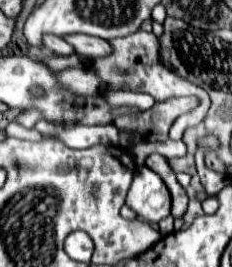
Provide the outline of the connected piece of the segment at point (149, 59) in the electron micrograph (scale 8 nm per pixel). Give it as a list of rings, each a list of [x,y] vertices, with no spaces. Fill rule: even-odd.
[[[139,30],[139,32],[135,32],[131,36],[125,36],[125,38],[113,38],[113,40],[109,40],[109,44],[113,46],[111,54],[101,56],[101,58],[93,58],[93,60],[87,62],[89,70],[93,70],[105,84],[121,88],[121,90],[131,90],[131,92],[133,90],[135,92],[147,92],[155,100],[167,100],[167,98],[173,98],[173,96],[197,96],[201,100],[201,104],[193,112],[189,112],[185,116],[179,116],[173,122],[173,126],[169,130],[171,140],[181,140],[185,128],[199,124],[207,116],[209,94],[203,88],[191,84],[189,80],[183,80],[181,76],[177,76],[167,66],[163,66],[163,62],[159,58],[159,40],[157,40],[155,34]]]

